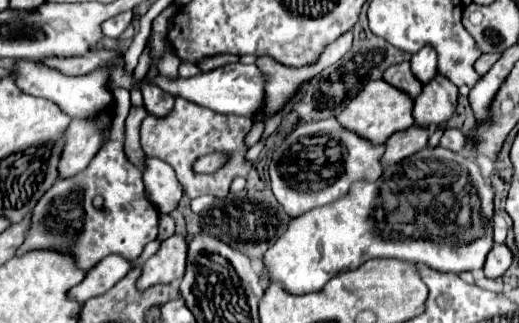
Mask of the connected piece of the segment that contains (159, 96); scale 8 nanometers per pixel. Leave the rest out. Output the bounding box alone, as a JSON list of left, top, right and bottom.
[142,83,174,117]

